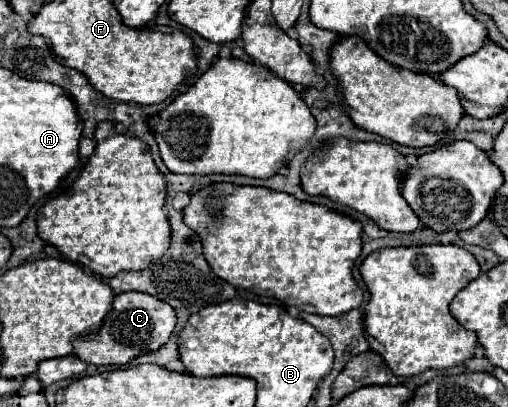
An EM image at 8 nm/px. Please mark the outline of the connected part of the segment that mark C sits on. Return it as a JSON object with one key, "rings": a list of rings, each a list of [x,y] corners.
{"rings":[[[144,292],[116,294],[114,306],[104,318],[102,328],[94,334],[86,334],[74,340],[74,354],[80,356],[80,360],[84,360],[86,364],[124,366],[142,352],[156,352],[158,348],[162,348],[168,342],[174,326],[176,326],[176,312],[174,308],[168,306],[168,302],[162,302]]]}

